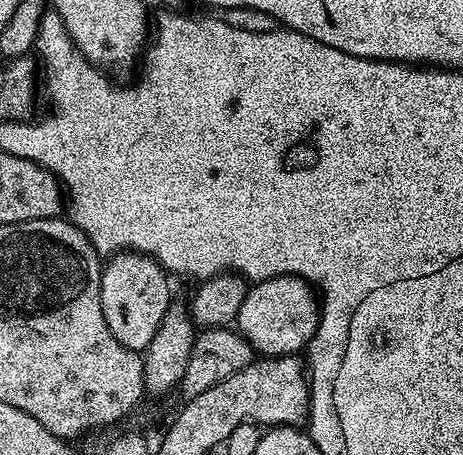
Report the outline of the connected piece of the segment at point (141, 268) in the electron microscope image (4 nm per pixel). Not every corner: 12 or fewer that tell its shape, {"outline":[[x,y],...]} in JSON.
{"outline":[[136,252],[101,271],[103,320],[144,352],[171,305],[166,271]]}

